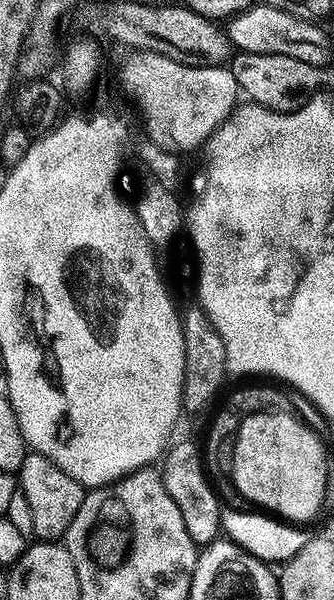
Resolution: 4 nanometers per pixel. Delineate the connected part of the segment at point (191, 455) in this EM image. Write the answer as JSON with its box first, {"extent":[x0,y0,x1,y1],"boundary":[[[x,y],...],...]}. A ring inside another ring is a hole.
{"extent":[161,442,224,545],"boundary":[[[172,442],[166,448],[162,456],[161,474],[165,489],[169,489],[169,497],[181,509],[181,517],[185,521],[185,529],[189,537],[193,537],[196,545],[206,545],[220,538],[222,513],[224,508],[219,505],[219,499],[215,496],[216,488],[205,470],[205,459],[201,454],[200,444]],[[212,487],[212,488],[211,488]]]}

